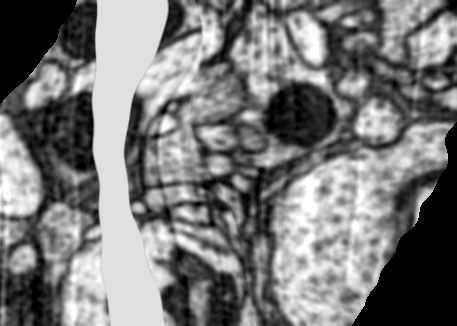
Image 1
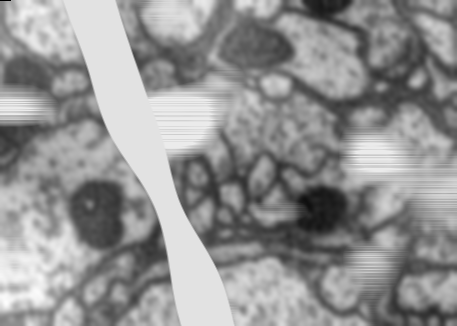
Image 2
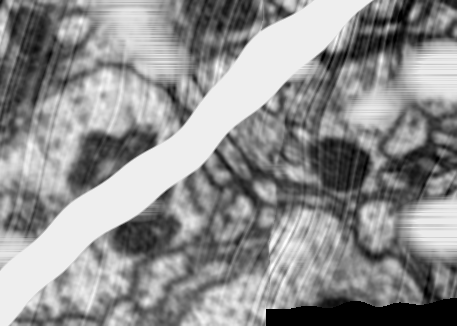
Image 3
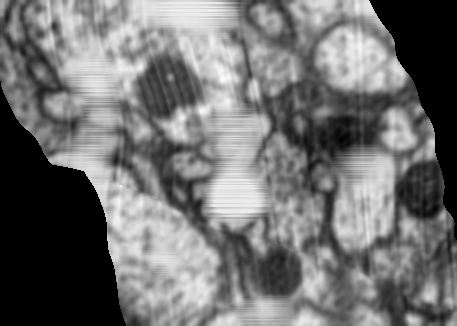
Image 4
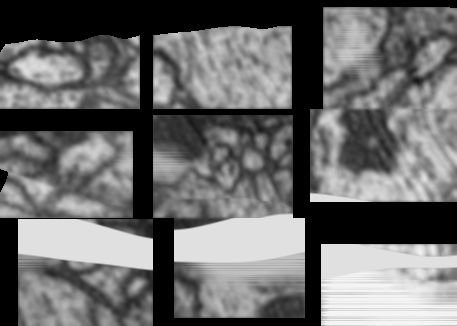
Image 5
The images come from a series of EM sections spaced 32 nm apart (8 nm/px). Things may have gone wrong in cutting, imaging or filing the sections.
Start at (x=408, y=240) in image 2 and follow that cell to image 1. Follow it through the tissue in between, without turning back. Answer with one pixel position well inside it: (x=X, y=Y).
(x=353, y=85)

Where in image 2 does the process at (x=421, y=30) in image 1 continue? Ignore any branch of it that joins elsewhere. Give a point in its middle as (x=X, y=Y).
(x=427, y=293)

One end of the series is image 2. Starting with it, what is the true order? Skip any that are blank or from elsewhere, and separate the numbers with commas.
2, 4, 5, 3, 1

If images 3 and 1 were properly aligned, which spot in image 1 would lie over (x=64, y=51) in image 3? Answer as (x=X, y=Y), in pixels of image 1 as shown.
(x=35, y=276)

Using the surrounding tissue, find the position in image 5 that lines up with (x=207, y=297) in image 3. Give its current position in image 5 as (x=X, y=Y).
(x=338, y=75)

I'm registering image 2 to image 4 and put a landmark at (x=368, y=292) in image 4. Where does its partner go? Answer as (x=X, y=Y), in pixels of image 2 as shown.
(x=378, y=118)

